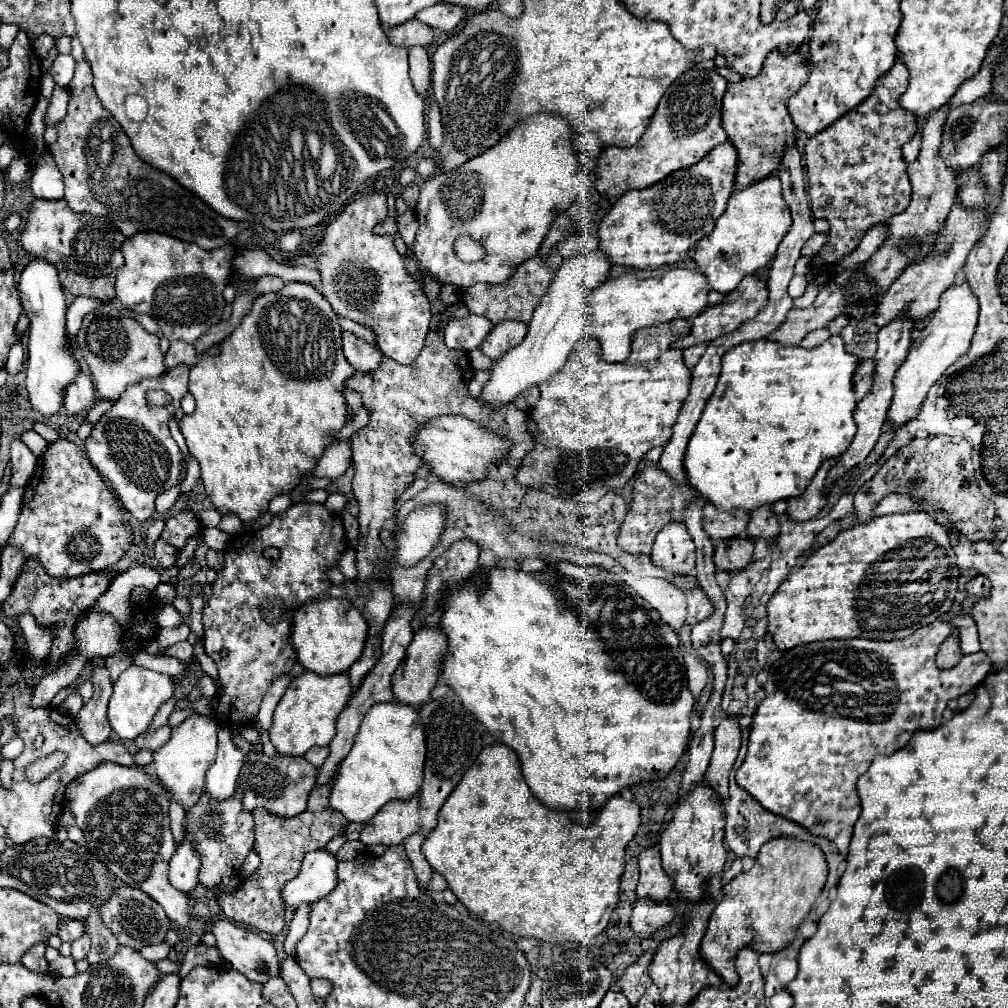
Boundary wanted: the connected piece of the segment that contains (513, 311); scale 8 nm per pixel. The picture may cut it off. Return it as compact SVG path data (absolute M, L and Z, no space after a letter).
M552 249L552 253L548 255L546 261L542 261L536 255L536 257L528 259L526 263L522 263L516 269L516 273L512 275L512 279L508 279L508 283L502 283L500 287L488 287L486 283L480 283L480 285L472 285L472 287L464 289L462 301L470 313L487 317L494 325L503 320L529 323L534 309L540 305L540 299L548 293L548 287L560 265L562 265L562 257L556 249Z

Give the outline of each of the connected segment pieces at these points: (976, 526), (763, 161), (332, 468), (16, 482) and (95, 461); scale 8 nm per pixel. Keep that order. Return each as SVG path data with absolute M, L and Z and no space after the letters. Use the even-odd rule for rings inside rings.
M940 447L940 451L932 451L928 459L908 459L908 463L900 463L900 459L888 459L880 471L864 483L858 493L854 495L856 517L860 523L868 523L874 515L874 507L890 493L910 495L914 499L924 501L930 507L942 509L954 529L964 535L966 539L978 541L998 541L994 519L996 519L996 505L982 495L978 481L974 477L974 463L972 463L972 447Z
M772 51L766 57L760 75L728 85L722 105L722 125L728 133L728 139L738 149L738 173L734 183L736 189L750 187L756 181L776 173L784 157L784 149L790 143L796 145L798 131L788 115L786 103L808 81L808 77L810 63L800 53L782 55L780 51Z
M340 439L334 441L322 455L320 463L316 465L316 471L312 475L308 475L304 481L308 481L310 477L330 477L330 479L338 479L340 475L346 473L346 469L352 463L352 449L350 449L350 439Z
M16 437L12 441L12 451L10 451L10 463L12 463L12 475L8 481L8 489L12 487L24 487L30 475L36 469L36 455Z
M174 367L170 373L164 373L160 377L154 379L142 379L130 387L126 387L124 395L114 403L114 407L110 411L106 411L102 415L102 419L94 425L92 435L84 441L86 443L86 455L92 461L92 465L98 469L98 473L110 481L114 493L118 495L120 503L124 505L124 509L128 513L132 513L138 521L148 521L154 515L154 499L158 497L158 493L178 485L182 481L182 451L178 449L176 441L172 439L170 431L168 431L168 419L172 417L172 413L180 407L182 397L188 391L188 369L186 367ZM150 389L162 389L162 391L170 391L172 393L172 403L166 407L152 407L146 403L146 393Z

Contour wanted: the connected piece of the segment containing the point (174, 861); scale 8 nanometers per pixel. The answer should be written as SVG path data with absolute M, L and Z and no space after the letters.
M182 841L168 865L168 879L172 887L176 887L182 893L194 891L200 885L198 869L200 869L200 857L196 855L190 841Z

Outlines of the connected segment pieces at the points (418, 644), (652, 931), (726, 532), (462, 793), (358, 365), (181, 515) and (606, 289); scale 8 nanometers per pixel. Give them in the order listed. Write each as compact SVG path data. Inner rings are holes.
M422 627L414 633L412 643L406 649L406 655L392 677L392 689L394 689L396 701L404 705L420 707L430 699L430 691L440 677L440 667L442 667L442 659L446 657L446 649L448 649L446 633L440 627Z
M638 899L632 909L630 927L640 939L652 939L658 931L670 925L674 915L674 907L668 901L652 903L650 899Z
M710 503L702 509L702 525L712 541L736 539L744 533L750 517L748 511L718 511Z
M492 745L486 747L480 755L478 755L478 765L472 767L472 771L468 771L468 775L464 775L462 783L452 791L452 795L446 799L444 807L440 809L438 815L438 827L426 837L426 841L422 843L422 853L426 857L426 861L430 863L430 867L438 873L444 875L444 879L448 881L448 887L452 889L452 893L458 897L460 903L466 905L466 909L470 913L474 913L476 917L480 917L486 923L498 923L504 931L518 935L518 937L532 937L544 943L566 943L566 941L578 941L578 943L588 943L598 935L604 932L608 926L611 914L614 911L620 899L620 877L624 873L624 853L626 853L626 845L632 841L632 837L636 835L640 827L640 807L634 801L626 801L620 795L612 797L612 801L608 801L600 811L596 813L584 813L584 811L552 811L548 807L544 807L530 791L530 787L526 785L524 777L522 777L522 769L518 763L516 753L506 747L506 745Z
M348 331L342 333L342 341L344 341L344 355L346 355L348 363L356 371L360 373L374 371L380 365L382 355L380 355L380 351L374 345L370 345L370 343L358 339L358 337L354 337Z
M192 509L176 511L176 515L166 521L162 539L178 549L184 549L186 541L196 533L200 533L200 521L198 521L196 513Z
M670 269L668 273L664 273L658 279L636 279L634 275L622 275L618 279L606 279L592 293L592 299L588 301L588 313L586 313L588 327L586 327L586 335L600 343L600 357L604 361L608 361L608 363L622 363L630 355L632 335L638 329L660 325L660 323L668 323L672 319L690 319L690 317L702 313L708 307L706 295L708 295L708 281L704 279L702 273L690 271L690 269Z

